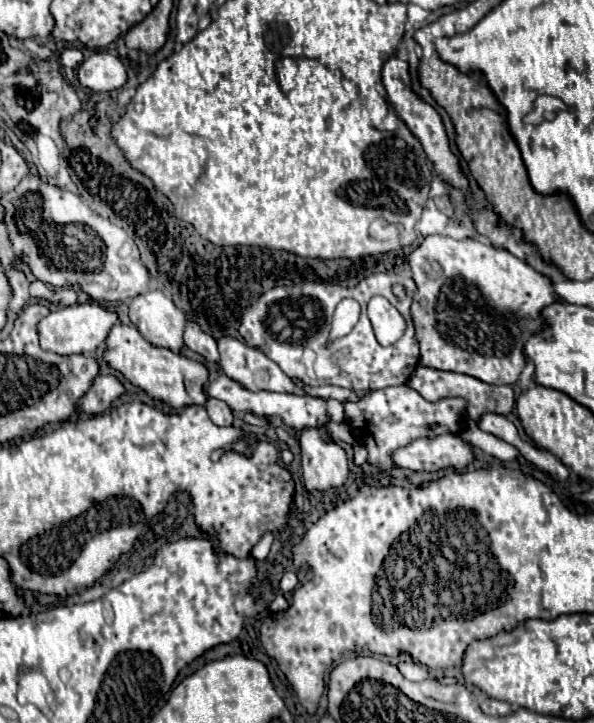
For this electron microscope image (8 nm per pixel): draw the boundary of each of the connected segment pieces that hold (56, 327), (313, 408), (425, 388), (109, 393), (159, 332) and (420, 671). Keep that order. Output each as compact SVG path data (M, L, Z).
M97 302L76 303L51 312L39 322L39 340L43 350L55 354L93 354L105 342L117 322L117 312L99 306Z
M225 374L219 376L217 380L209 382L207 392L209 392L209 396L227 402L227 406L235 412L253 412L255 416L275 416L277 414L285 426L289 426L297 432L303 428L319 428L319 426L325 426L329 422L327 420L327 402L323 398L297 396L297 394L289 394L289 392L267 392L267 390L251 392Z
M417 366L413 372L411 380L407 382L411 388L415 388L425 400L441 400L441 398L451 398L451 396L461 396L467 400L467 414L473 422L479 422L483 414L495 412L495 414L509 414L513 404L515 404L515 394L513 388L509 386L491 386L485 384L473 376L467 374L457 374L457 372L445 372L445 370L433 370L433 368L423 368Z
M99 376L93 388L81 398L81 410L89 416L105 412L123 394L123 384L115 376Z
M161 290L135 296L129 304L129 318L147 342L175 352L183 348L185 314Z
M402 662L397 665L403 676L411 681L434 679L425 669L413 662Z

